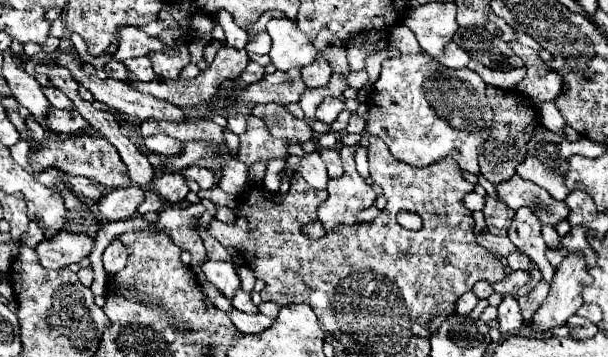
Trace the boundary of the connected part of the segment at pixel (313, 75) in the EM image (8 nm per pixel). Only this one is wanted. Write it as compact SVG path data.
M319 55L311 65L303 67L301 73L303 73L303 81L307 83L307 87L321 87L329 81L333 71L329 67L329 61L323 55Z

